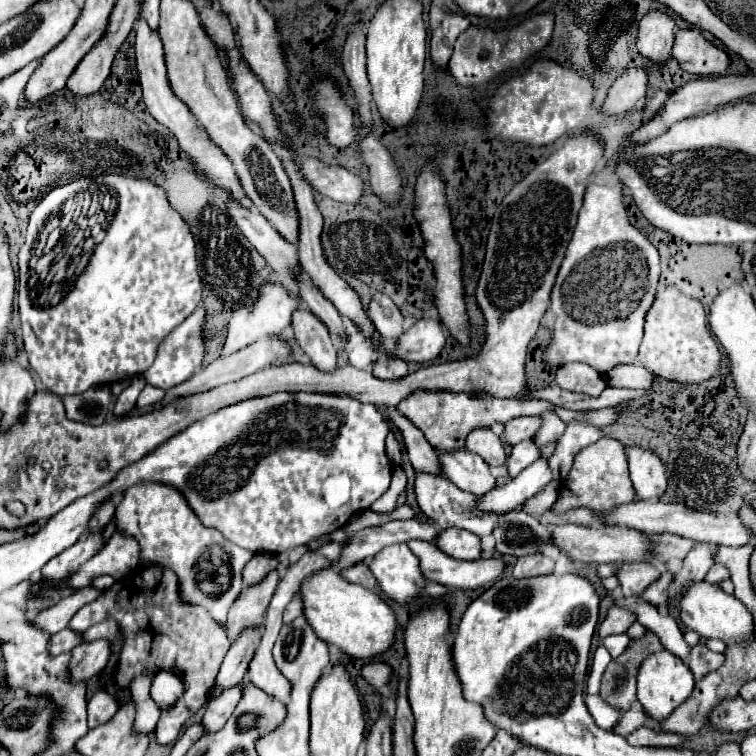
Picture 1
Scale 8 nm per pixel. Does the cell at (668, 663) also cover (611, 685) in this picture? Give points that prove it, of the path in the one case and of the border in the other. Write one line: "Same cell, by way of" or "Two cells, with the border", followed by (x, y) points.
Two cells, with the border (637, 701), (637, 673), (642, 662), (647, 660), (648, 656), (662, 652), (665, 649)

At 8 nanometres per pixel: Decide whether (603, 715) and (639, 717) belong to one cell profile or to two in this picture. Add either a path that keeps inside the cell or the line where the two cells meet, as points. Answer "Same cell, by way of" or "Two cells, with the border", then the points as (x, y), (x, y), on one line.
Two cells, with the border (611, 731), (611, 729), (615, 727), (617, 723), (619, 723), (621, 713)

